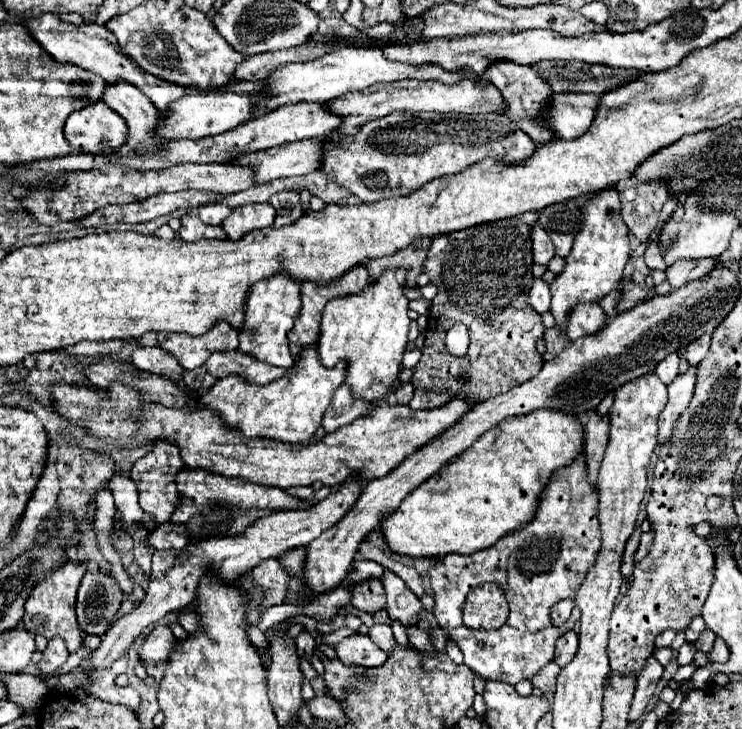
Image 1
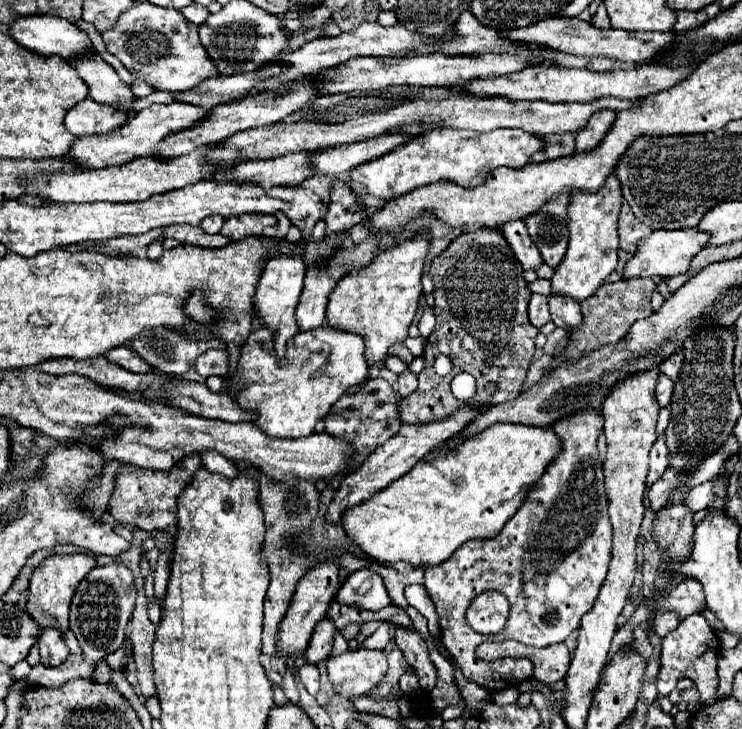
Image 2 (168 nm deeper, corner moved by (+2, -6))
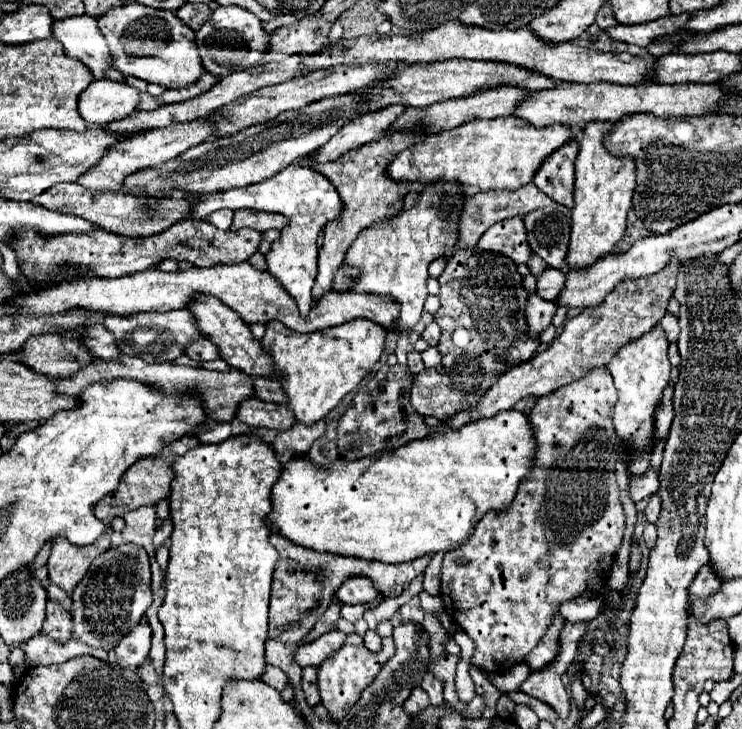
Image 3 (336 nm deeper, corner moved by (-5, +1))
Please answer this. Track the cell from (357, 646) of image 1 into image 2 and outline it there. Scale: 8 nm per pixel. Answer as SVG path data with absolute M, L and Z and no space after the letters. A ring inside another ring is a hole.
M357 649L335 655L327 661L327 675L333 691L345 699L367 695L387 673L383 651Z

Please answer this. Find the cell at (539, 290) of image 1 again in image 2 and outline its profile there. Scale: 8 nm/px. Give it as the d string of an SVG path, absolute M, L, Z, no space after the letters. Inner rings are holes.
M531 295L529 321L537 329L541 329L549 321L549 307L547 307L547 297L545 295Z

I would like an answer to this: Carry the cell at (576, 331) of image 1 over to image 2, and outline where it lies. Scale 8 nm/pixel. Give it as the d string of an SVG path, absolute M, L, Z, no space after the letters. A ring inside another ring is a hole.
M549 295L549 313L551 313L551 321L557 327L563 329L571 329L577 327L581 323L581 309L579 303L575 303L575 299L563 299L563 295Z

